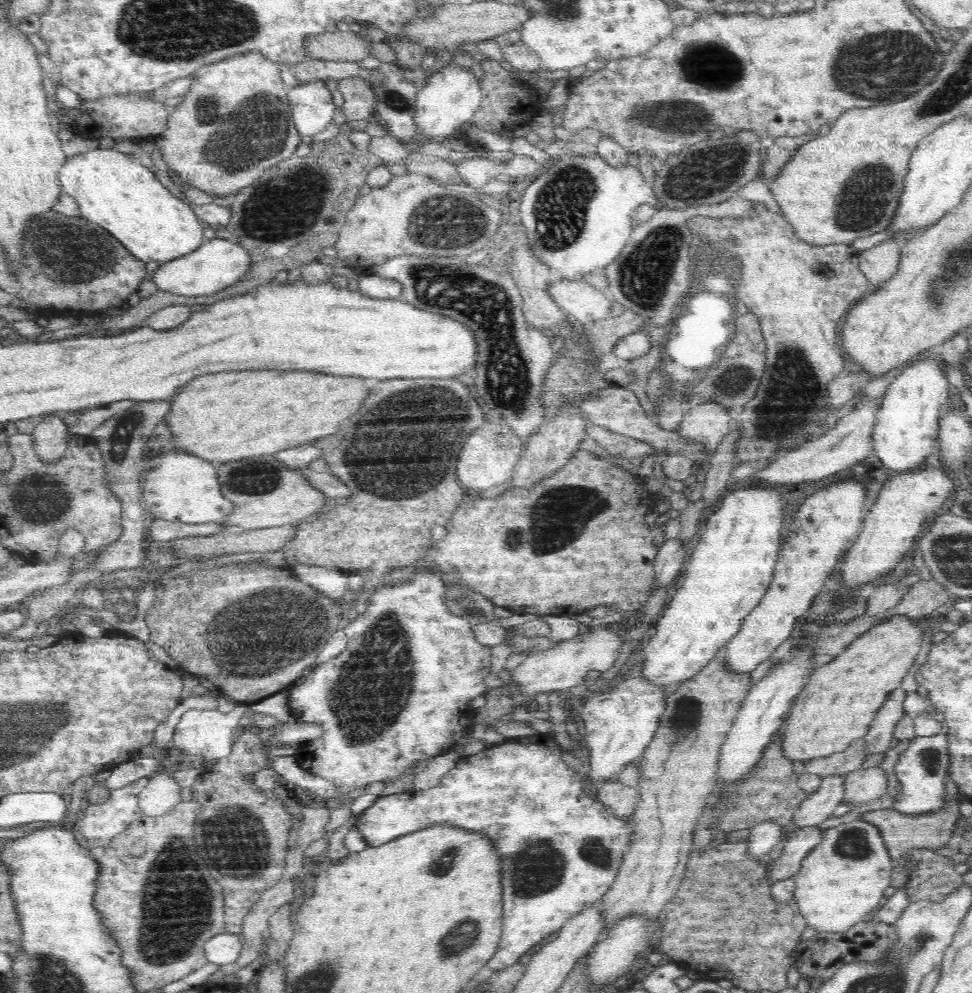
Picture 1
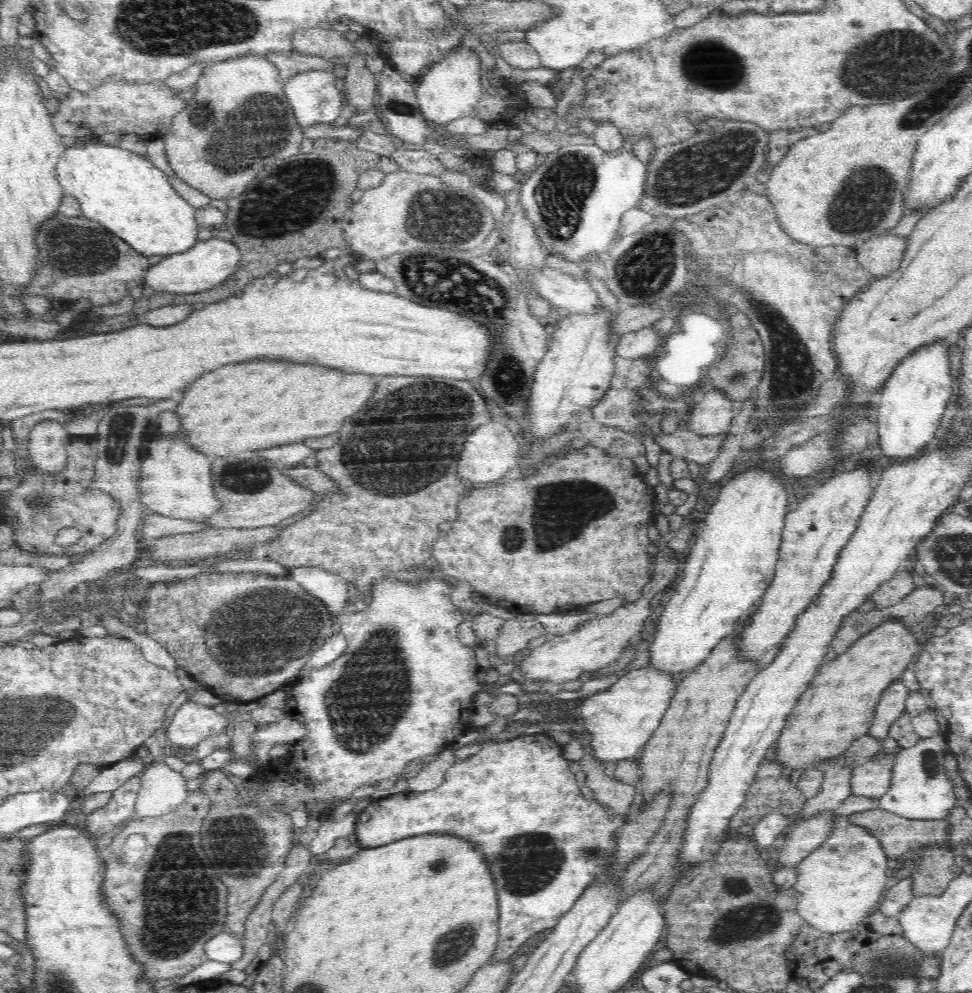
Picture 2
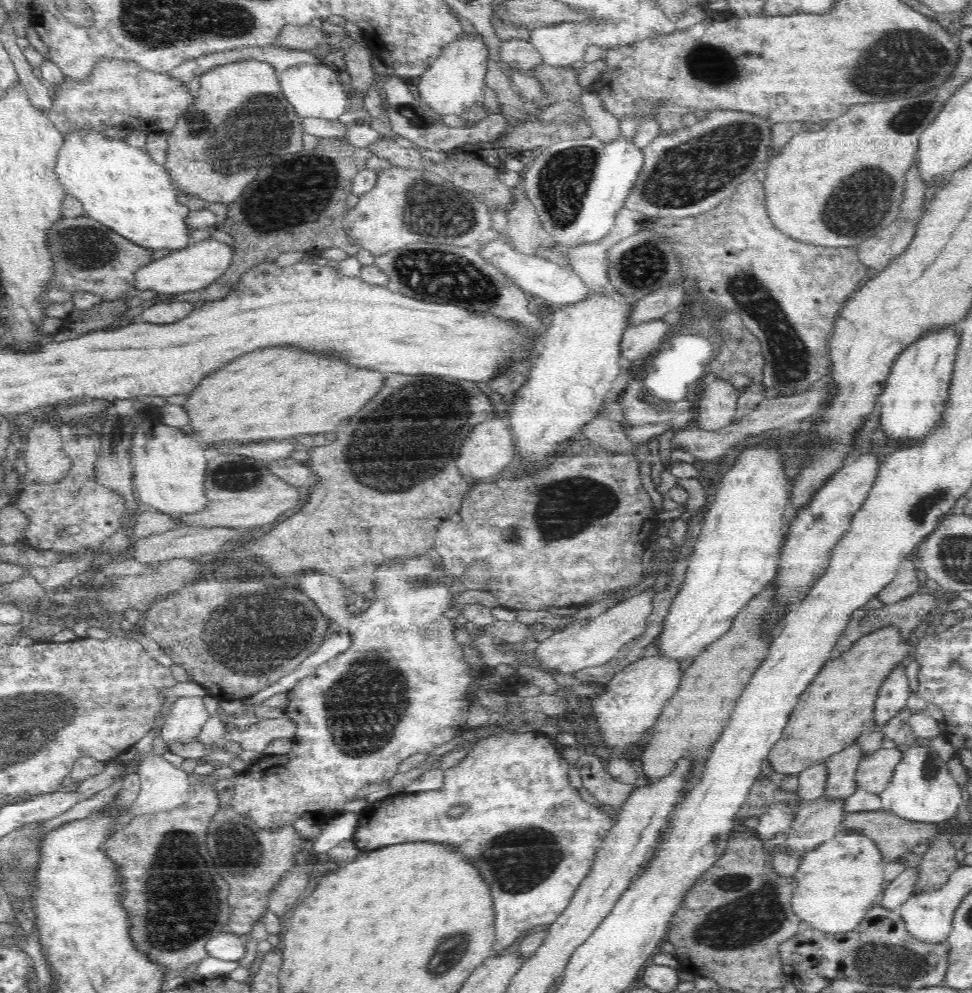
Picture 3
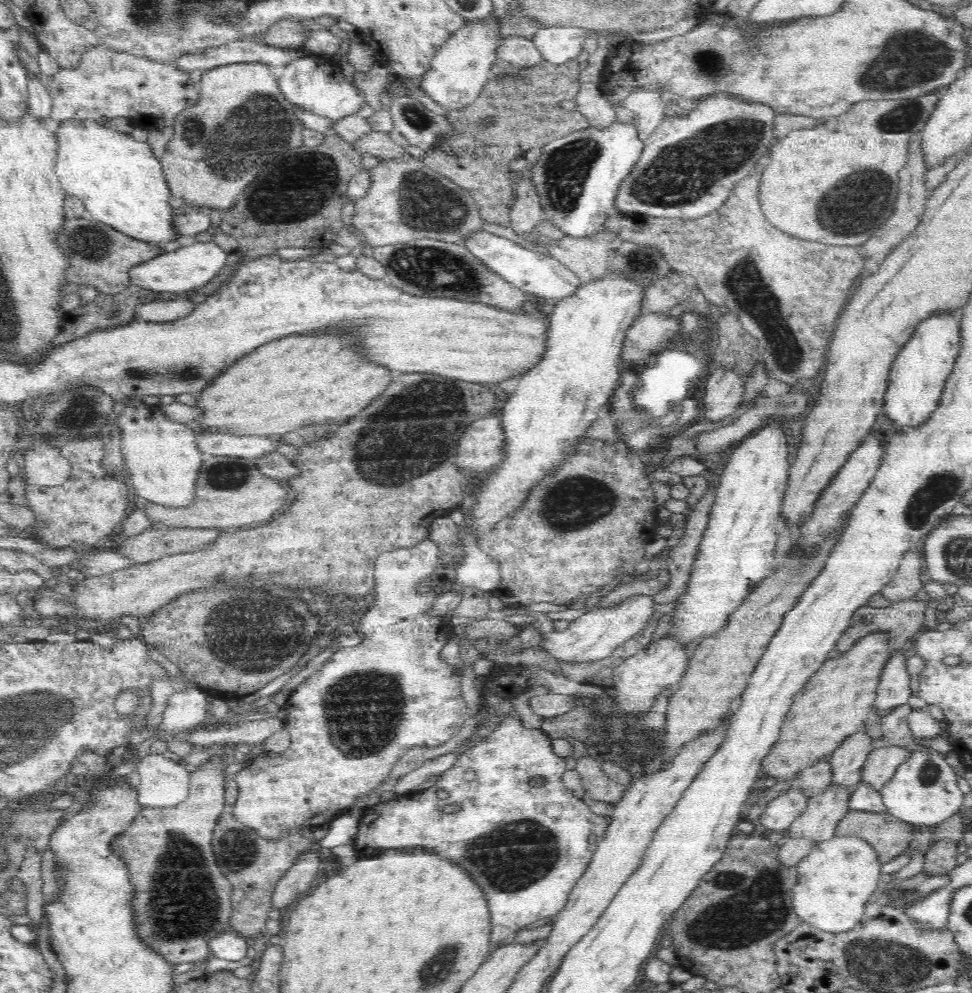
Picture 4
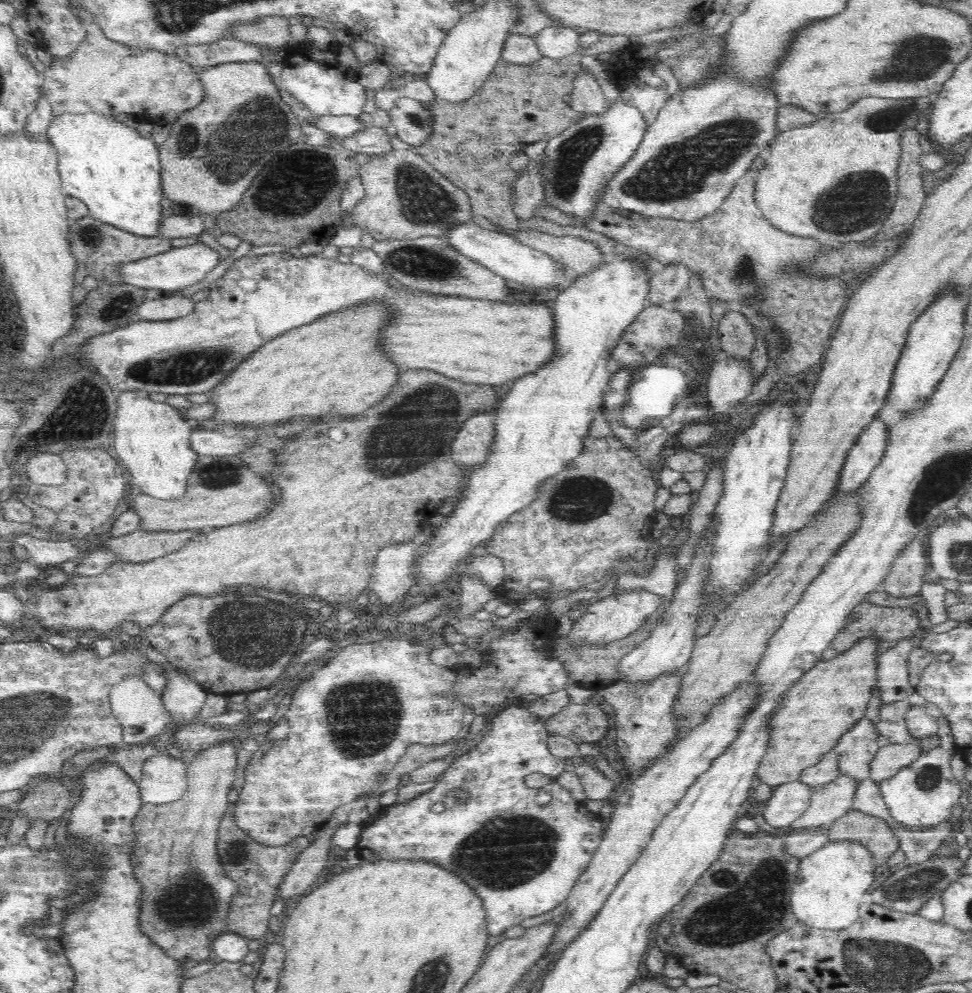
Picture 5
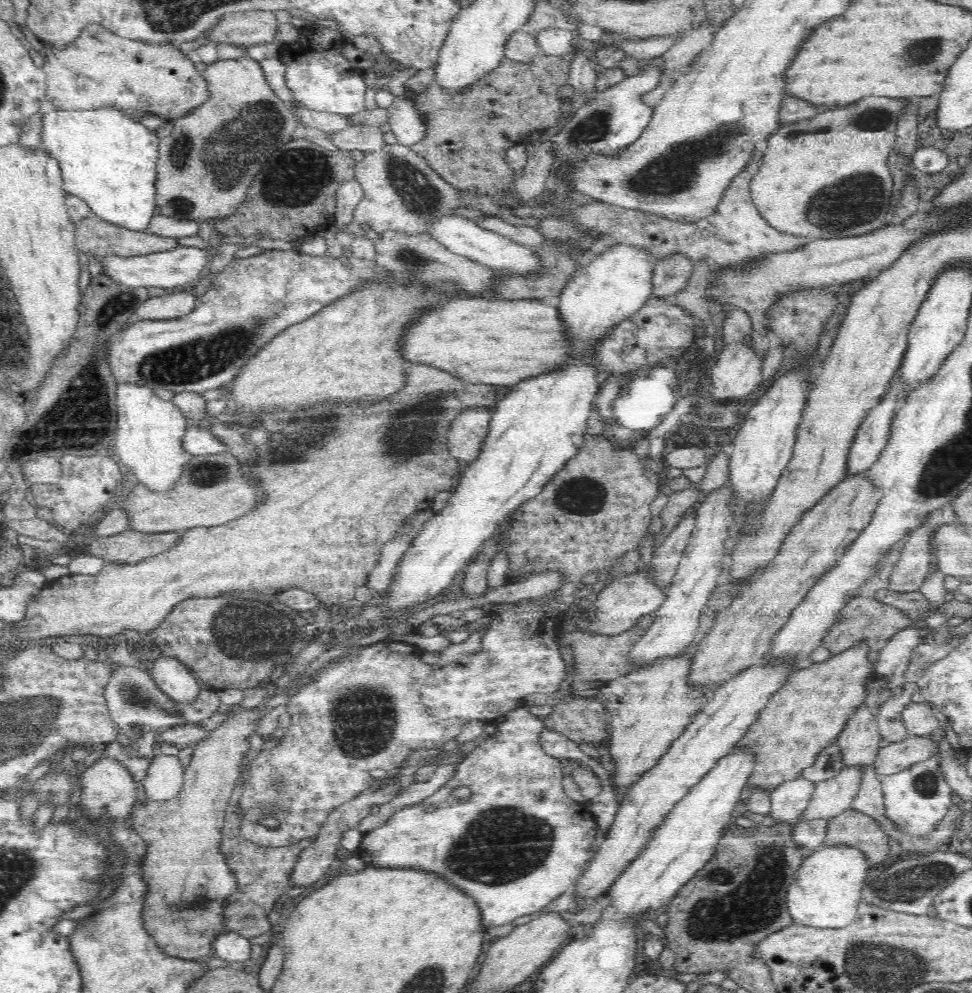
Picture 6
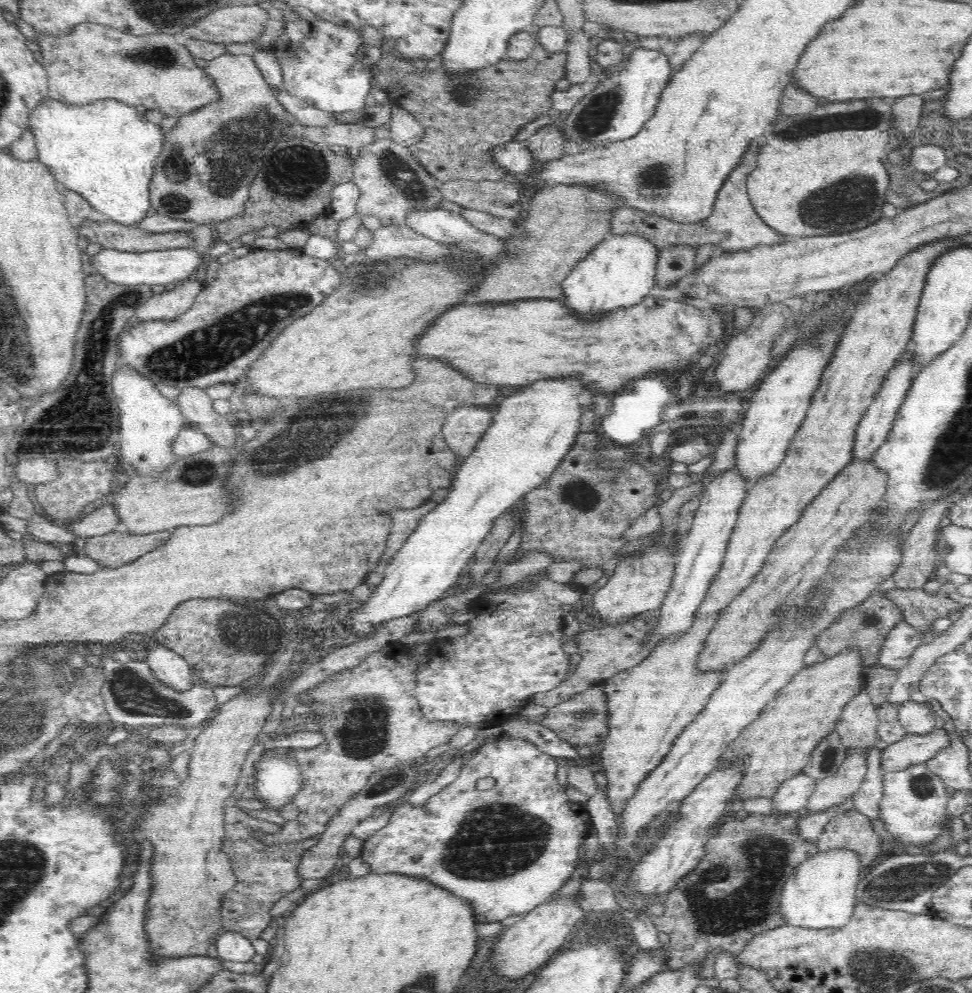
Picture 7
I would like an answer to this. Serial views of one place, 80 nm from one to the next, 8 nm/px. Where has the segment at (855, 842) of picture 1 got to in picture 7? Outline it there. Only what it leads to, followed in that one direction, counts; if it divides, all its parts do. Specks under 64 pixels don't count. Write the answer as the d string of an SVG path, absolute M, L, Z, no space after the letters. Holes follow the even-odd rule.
M830 849L829 851L818 851L814 856L803 860L794 870L794 876L790 876L782 886L780 894L780 913L784 915L784 923L798 928L832 929L841 928L848 924L852 918L856 900L856 886L860 880L860 872L865 870L858 853L850 849Z

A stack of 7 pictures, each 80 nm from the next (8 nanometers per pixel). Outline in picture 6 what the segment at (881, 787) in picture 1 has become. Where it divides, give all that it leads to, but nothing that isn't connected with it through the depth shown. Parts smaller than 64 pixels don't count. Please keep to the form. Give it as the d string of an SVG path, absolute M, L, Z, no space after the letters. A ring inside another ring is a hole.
M909 735L904 741L890 742L882 747L873 762L878 777L892 775L913 764L928 760L938 752L938 745L931 736Z

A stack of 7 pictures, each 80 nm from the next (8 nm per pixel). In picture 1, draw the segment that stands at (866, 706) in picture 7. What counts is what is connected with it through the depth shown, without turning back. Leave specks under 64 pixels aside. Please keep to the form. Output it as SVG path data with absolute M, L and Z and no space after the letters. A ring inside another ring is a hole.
M845 775L826 776L818 790L811 792L797 806L793 822L796 828L817 826L832 815L834 809L843 802Z

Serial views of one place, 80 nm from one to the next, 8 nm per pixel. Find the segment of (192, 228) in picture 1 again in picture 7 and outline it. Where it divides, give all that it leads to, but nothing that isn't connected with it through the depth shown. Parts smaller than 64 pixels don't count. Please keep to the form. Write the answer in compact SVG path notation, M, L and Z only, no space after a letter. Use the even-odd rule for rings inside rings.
M49 95L46 97L47 98L31 113L30 118L28 118L30 129L32 129L34 137L36 137L36 147L38 147L37 158L46 164L46 166L50 167L50 171L56 175L56 179L58 179L68 190L72 190L82 195L91 206L95 208L96 216L106 217L115 222L119 222L120 224L136 227L136 224L140 224L140 222L146 218L146 212L150 210L151 206L150 182L154 172L154 164L162 150L164 136L160 125L147 121L144 116L139 116L137 114L136 108L126 106L126 104L122 104L122 102L116 102L116 100L100 100L100 102L94 102L94 104L90 104L90 106L74 106L52 101Z

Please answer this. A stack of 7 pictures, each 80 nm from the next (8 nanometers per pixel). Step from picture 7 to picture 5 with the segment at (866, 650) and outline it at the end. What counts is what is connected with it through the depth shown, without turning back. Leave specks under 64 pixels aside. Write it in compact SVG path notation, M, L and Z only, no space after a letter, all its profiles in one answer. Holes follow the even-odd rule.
M862 601L848 616L848 624L838 632L836 638L830 642L831 648L839 653L846 652L852 648L860 639L874 637L878 639L879 655L890 650L892 646L896 646L902 638L912 636L913 632L918 628L920 621L916 617L914 608L886 608L874 605L871 602Z

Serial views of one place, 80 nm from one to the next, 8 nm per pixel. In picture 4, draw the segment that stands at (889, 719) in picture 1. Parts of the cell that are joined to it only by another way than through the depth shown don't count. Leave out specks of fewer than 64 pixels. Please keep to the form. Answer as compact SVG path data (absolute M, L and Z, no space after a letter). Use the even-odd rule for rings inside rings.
M896 650L886 662L880 676L873 706L882 717L892 712L892 708L904 704L914 692L911 690L911 678L907 671L906 658L909 653Z

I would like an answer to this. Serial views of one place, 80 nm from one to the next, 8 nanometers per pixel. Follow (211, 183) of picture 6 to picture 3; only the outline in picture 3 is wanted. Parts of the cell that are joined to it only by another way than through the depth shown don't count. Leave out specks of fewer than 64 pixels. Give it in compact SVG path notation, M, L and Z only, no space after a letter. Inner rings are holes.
M243 60L218 65L204 71L199 80L200 88L194 102L169 130L164 167L180 194L183 192L189 198L196 196L208 202L222 202L227 205L242 196L246 187L250 187L262 164L266 164L268 168L270 160L278 160L278 156L294 155L294 152L303 148L303 122L287 102L279 76L268 62Z

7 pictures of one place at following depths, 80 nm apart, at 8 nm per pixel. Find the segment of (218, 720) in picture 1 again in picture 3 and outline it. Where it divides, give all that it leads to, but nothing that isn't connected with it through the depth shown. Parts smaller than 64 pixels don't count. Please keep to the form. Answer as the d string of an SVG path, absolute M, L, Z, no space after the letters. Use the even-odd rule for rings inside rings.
M181 696L173 703L165 718L161 732L162 740L192 742L201 734L208 720L210 713L206 710L202 698Z

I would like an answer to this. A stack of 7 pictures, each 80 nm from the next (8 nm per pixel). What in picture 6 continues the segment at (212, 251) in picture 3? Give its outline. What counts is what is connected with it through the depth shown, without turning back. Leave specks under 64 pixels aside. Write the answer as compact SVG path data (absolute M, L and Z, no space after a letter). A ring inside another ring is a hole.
M176 246L170 251L150 253L144 256L106 256L102 260L102 268L104 274L128 288L159 286L179 290L195 283L202 274L207 272L210 262L211 256L205 250Z

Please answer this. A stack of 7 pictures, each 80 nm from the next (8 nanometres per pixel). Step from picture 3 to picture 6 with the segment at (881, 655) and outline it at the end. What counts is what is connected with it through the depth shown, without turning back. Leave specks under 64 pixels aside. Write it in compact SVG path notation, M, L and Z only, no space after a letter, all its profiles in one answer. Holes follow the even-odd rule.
M858 643L856 646L832 655L829 659L804 666L788 678L784 688L780 688L768 702L768 706L760 712L758 722L754 722L748 734L740 740L738 746L748 746L756 752L756 764L746 782L747 791L754 787L773 790L786 780L794 780L801 772L816 762L816 756L834 743L845 730L848 718L858 710L860 704L865 704L866 684L873 676L874 661L868 658L868 643Z

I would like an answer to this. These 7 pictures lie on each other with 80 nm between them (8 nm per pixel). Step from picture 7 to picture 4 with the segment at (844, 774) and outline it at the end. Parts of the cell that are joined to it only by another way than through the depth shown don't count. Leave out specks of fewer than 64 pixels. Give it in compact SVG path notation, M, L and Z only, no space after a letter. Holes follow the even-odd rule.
M832 783L822 794L809 797L806 808L785 834L789 838L813 839L814 842L834 838L838 822L848 814L851 794L843 786Z

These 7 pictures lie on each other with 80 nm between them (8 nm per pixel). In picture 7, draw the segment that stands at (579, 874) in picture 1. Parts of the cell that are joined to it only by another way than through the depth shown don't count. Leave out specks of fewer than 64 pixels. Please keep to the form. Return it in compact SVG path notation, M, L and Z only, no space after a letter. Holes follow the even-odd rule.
M501 735L501 737L500 740L495 738L481 744L471 756L465 759L465 764L461 766L458 777L445 786L442 792L431 796L423 807L411 805L407 802L397 804L393 808L394 812L391 814L388 824L380 830L374 831L374 834L363 840L361 854L362 860L368 864L374 873L398 873L420 877L420 879L426 878L426 880L430 880L430 882L434 882L434 884L454 892L454 895L468 901L472 905L474 918L478 923L502 922L510 915L526 914L540 906L554 892L560 890L570 880L570 876L578 870L583 856L583 851L580 852L578 850L580 850L580 845L582 845L582 840L587 835L588 829L593 825L590 815L583 804L570 801L564 791L565 788L558 783L556 769L559 765L559 759L548 754L544 755L530 740L509 738L509 736L504 735ZM480 778L494 778L495 786L490 788L490 790L479 790L476 787L476 782Z

